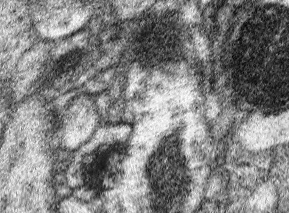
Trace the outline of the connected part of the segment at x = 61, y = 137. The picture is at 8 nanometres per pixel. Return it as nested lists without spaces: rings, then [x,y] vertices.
[[[82,92],[73,99],[55,137],[58,149],[78,151],[94,137],[96,129],[104,124],[97,100],[97,96]]]

